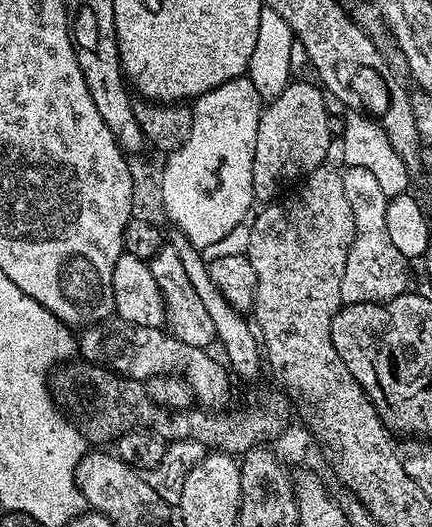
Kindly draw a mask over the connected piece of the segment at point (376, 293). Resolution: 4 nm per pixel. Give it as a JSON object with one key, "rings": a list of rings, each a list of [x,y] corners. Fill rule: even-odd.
{"rings":[[[387,195],[383,197],[383,228],[357,228],[359,216],[354,218],[355,238],[346,256],[345,273],[341,280],[343,304],[383,303],[403,295],[410,289],[409,261],[394,242],[391,242],[389,229],[386,228],[389,200]],[[363,260],[367,260],[367,264],[363,264]]]}

